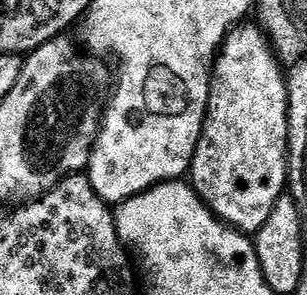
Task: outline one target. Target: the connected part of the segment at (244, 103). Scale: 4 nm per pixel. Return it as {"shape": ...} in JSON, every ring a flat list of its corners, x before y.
{"shape":[[249,22,234,27,215,56,205,124,187,172,193,190,210,211,242,233,256,233,271,217,271,209,286,194,289,178,287,75,269,36,256,22]]}

